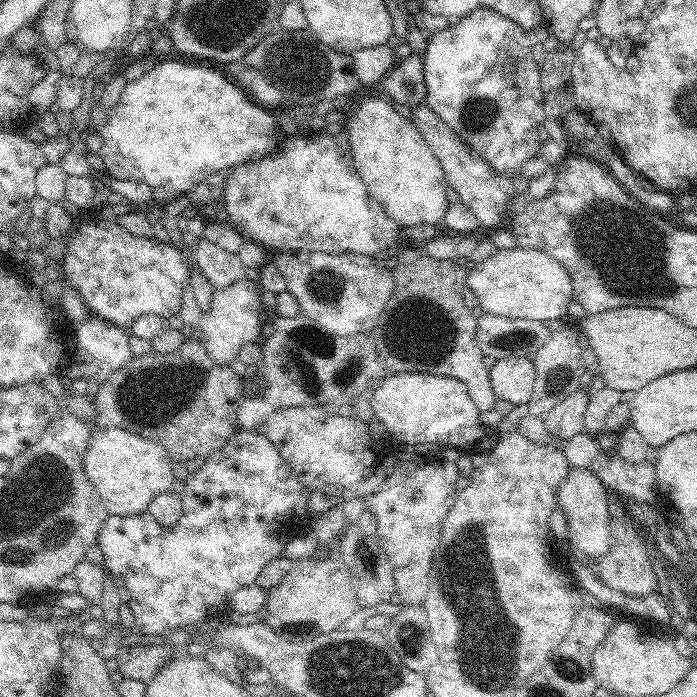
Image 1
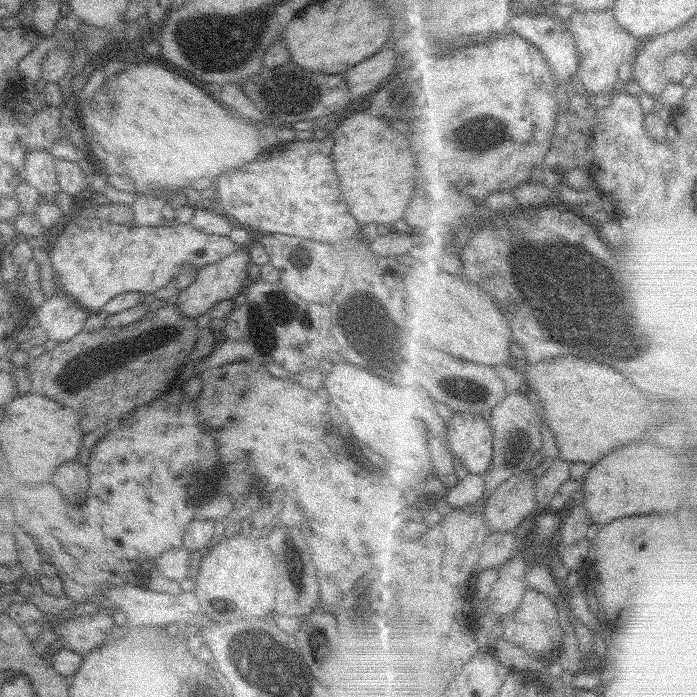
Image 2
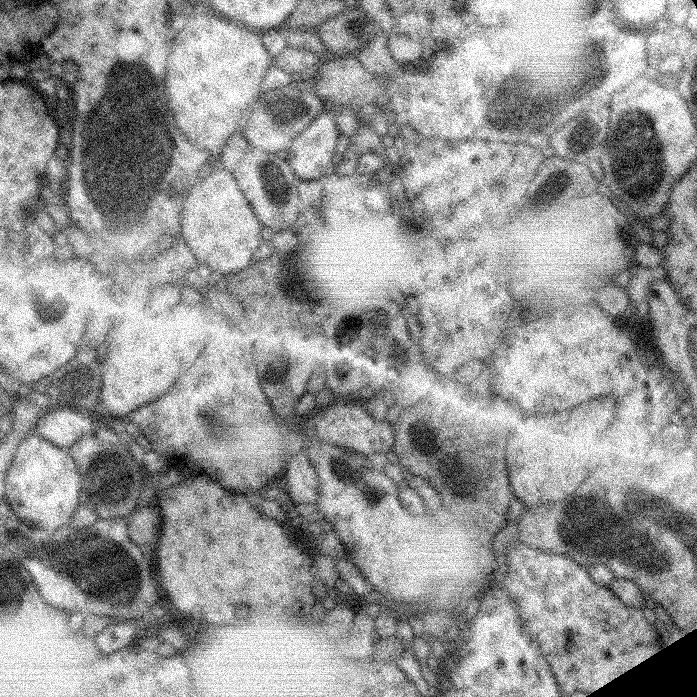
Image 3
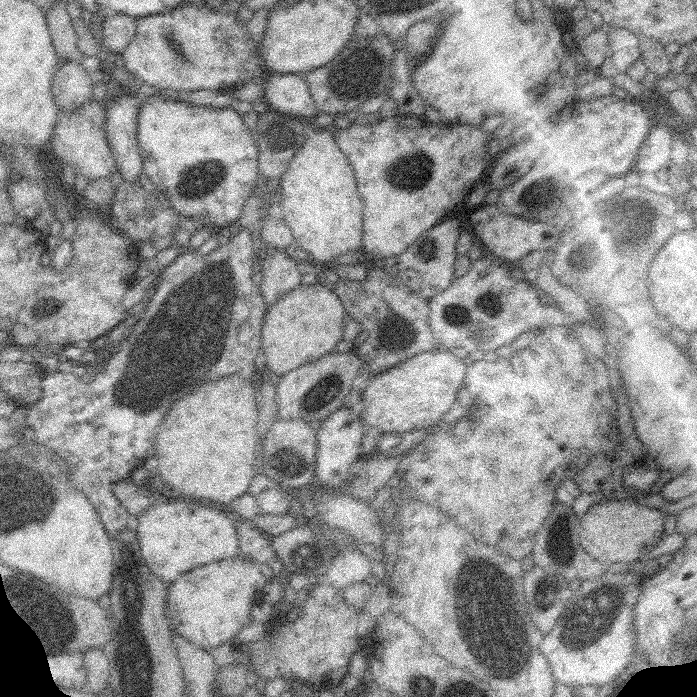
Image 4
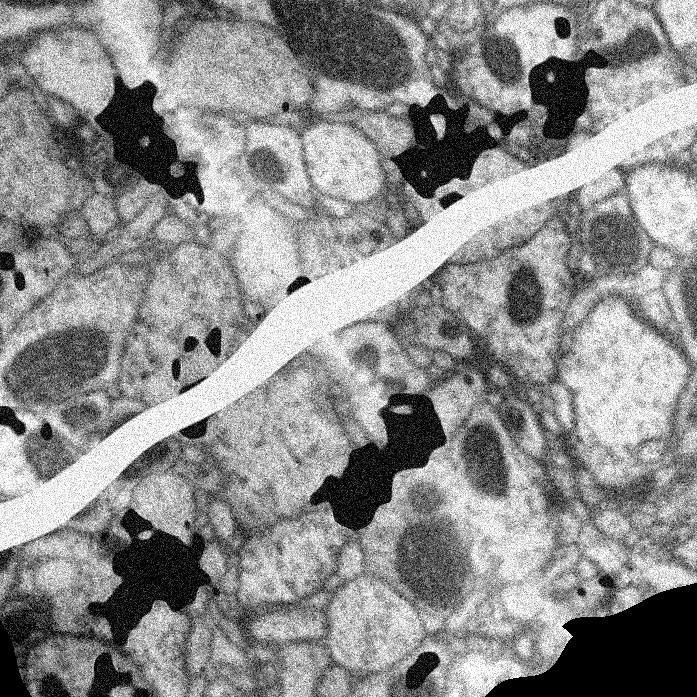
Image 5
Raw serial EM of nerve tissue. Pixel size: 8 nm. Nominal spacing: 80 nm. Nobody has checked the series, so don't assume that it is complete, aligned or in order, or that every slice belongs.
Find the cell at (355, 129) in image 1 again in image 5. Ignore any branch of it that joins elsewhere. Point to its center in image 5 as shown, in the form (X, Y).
(456, 187)

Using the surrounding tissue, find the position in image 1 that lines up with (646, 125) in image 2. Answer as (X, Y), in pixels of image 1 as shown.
(613, 62)

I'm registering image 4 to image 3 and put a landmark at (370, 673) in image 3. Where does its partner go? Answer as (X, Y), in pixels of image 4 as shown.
(646, 19)

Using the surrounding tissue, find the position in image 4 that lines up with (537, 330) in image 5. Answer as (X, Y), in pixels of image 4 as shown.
(434, 157)

